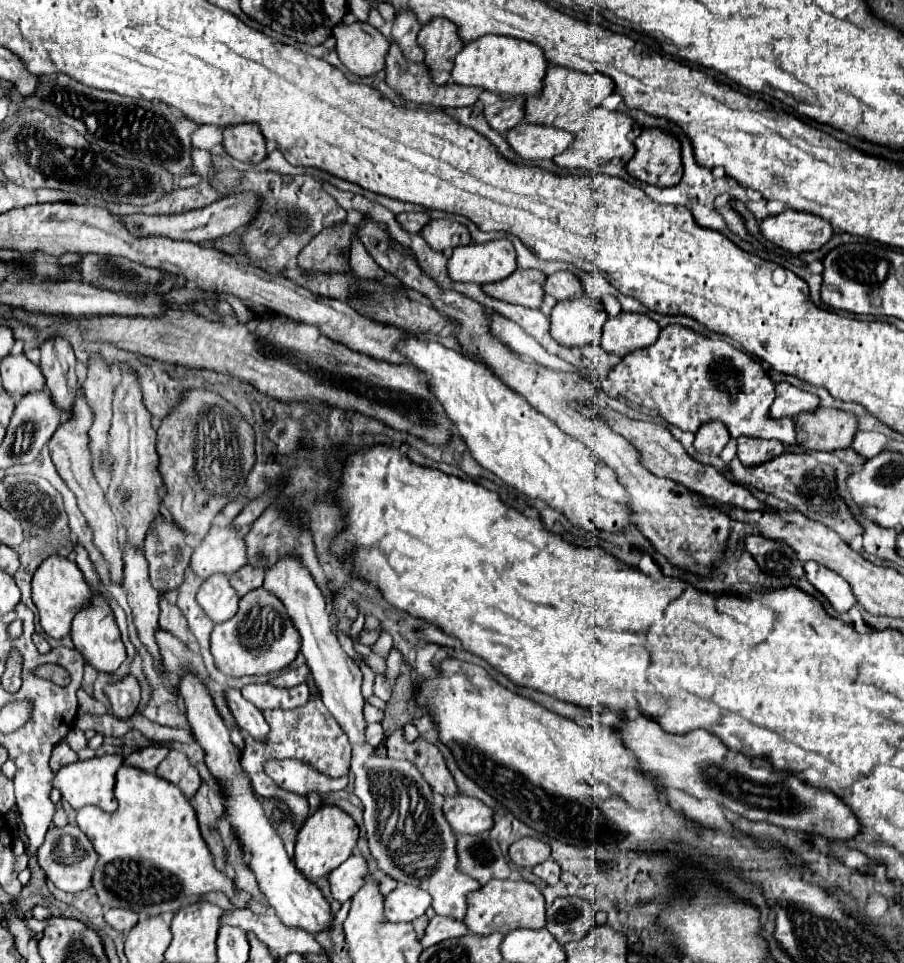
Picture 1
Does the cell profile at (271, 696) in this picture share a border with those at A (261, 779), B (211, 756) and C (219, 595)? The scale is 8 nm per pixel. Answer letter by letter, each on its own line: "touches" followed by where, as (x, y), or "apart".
A: touches (288, 709)
B: apart
C: apart

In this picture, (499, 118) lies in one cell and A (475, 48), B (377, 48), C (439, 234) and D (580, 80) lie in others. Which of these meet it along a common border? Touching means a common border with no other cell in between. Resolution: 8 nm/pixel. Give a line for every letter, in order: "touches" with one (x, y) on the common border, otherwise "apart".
A: touches (513, 95)
B: apart
C: apart
D: touches (524, 109)

